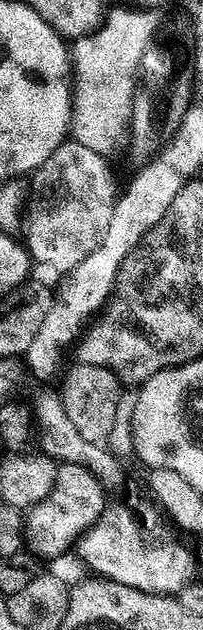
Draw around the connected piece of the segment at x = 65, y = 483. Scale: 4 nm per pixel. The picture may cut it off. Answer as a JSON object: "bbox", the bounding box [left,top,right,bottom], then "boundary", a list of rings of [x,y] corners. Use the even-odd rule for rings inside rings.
{"bbox":[24,462,106,559],"boundary":[[[74,462],[58,465],[57,479],[49,495],[37,506],[28,507],[24,519],[28,549],[42,559],[53,558],[56,554],[63,553],[68,546],[70,549],[106,510],[105,493],[106,487],[97,475],[89,471],[88,466]]]}

